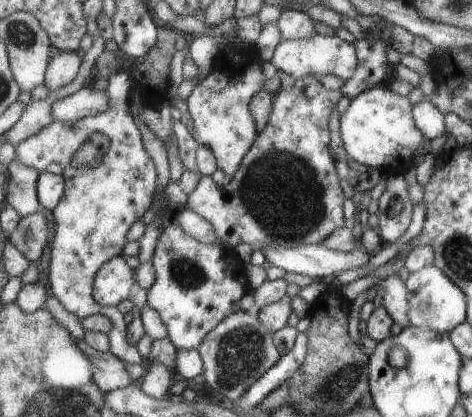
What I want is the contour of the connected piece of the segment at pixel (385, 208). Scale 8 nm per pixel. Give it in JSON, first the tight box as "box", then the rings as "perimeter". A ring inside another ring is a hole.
{"box":[378,176,414,245],"perimeter":[[[391,176],[378,199],[378,230],[385,245],[398,241],[412,223],[414,203],[403,176]]]}

